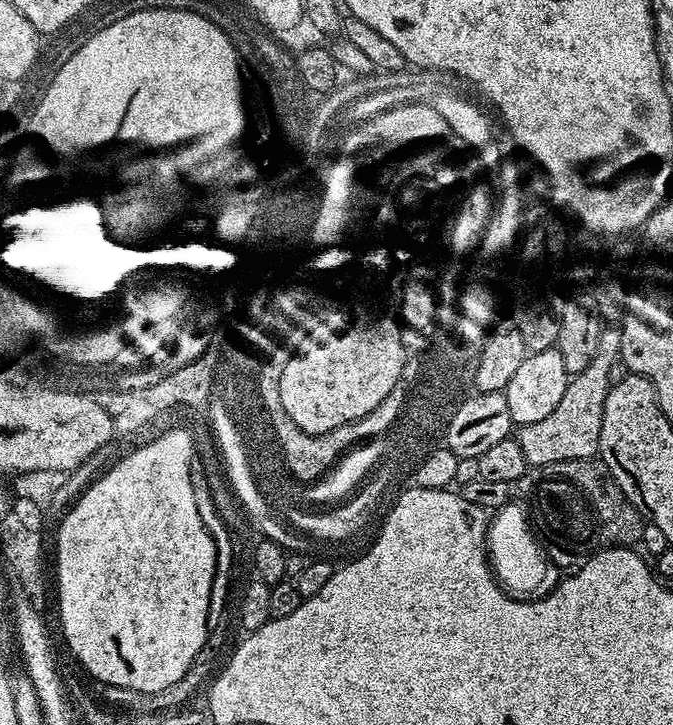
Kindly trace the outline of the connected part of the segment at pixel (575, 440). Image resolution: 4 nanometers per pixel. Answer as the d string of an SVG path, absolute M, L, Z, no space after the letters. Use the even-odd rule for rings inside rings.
M616 326L601 327L596 357L588 363L586 370L575 373L562 394L562 402L542 422L519 425L514 439L526 454L526 462L533 468L546 470L554 462L567 460L591 460L599 453L602 434L602 406L606 406L606 394L612 387L610 366L620 359L622 334Z

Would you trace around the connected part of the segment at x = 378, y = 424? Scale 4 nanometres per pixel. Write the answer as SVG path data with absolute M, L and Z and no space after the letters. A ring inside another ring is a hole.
M276 352L276 360L268 364L268 368L264 368L264 388L268 388L268 392L264 392L264 404L268 404L268 412L272 412L272 420L276 420L276 432L280 432L280 440L284 440L284 450L287 453L287 463L292 472L292 479L296 482L301 482L301 480L316 482L325 474L332 472L345 454L379 436L380 429L392 420L396 409L400 406L403 386L396 386L392 396L386 394L386 398L382 398L382 402L378 402L378 406L374 406L370 414L358 418L354 423L343 424L322 434L310 434L301 430L294 422L294 418L286 414L286 406L282 406L282 394L276 396L276 376L282 376L280 364L286 366L286 362L290 362L291 357L292 355L288 352Z

